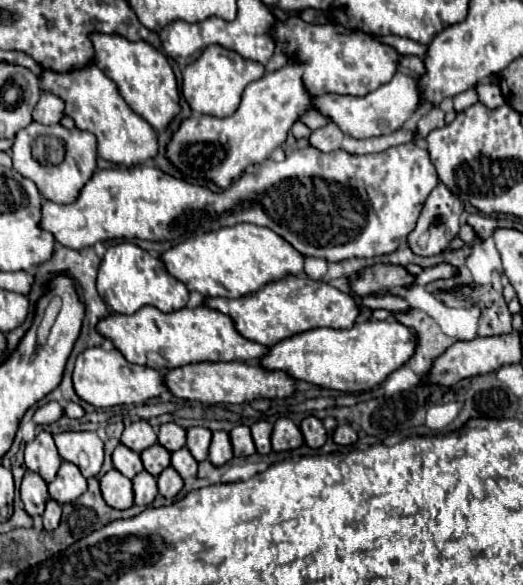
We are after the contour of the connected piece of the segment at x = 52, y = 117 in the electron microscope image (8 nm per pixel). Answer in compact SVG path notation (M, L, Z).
M43 93L33 109L33 121L43 125L55 125L63 117L63 101L53 93Z

